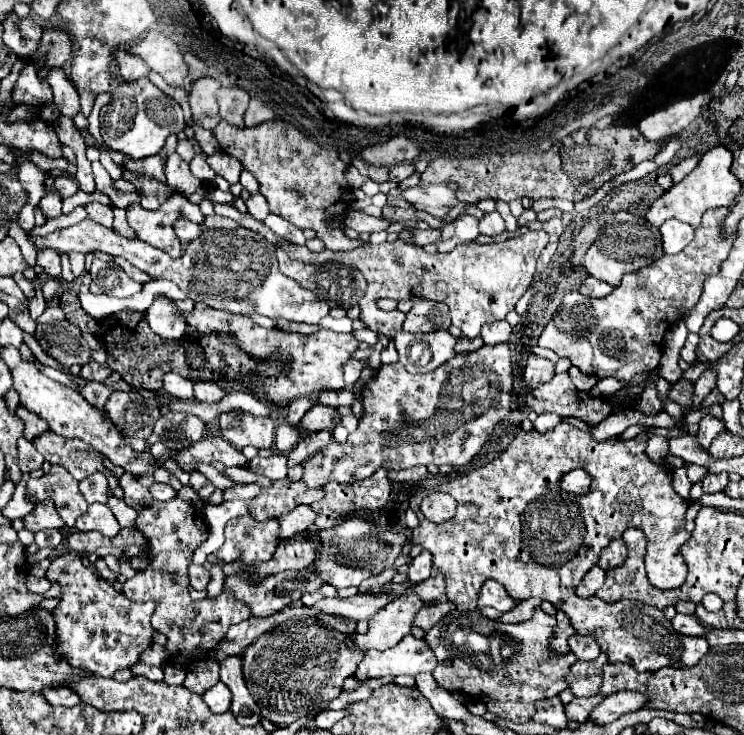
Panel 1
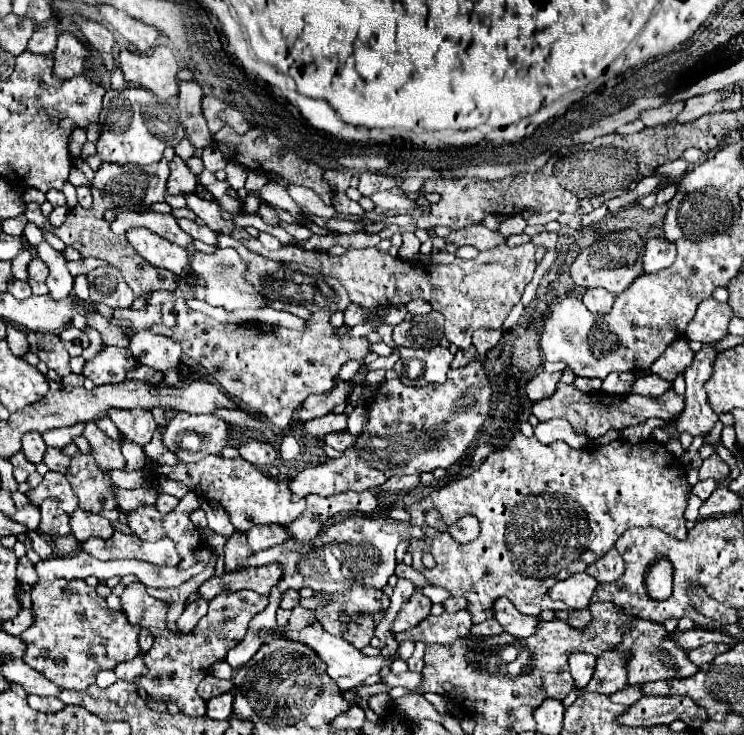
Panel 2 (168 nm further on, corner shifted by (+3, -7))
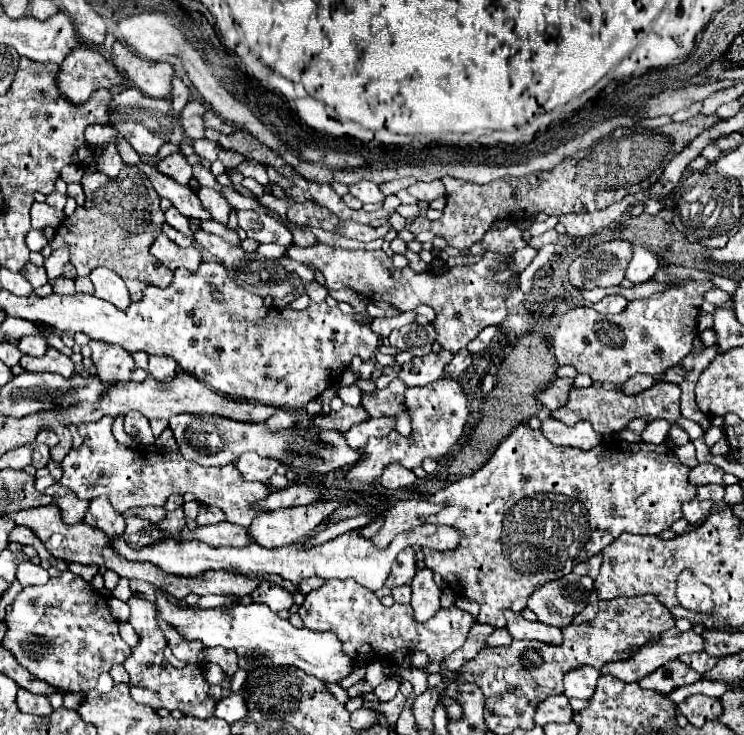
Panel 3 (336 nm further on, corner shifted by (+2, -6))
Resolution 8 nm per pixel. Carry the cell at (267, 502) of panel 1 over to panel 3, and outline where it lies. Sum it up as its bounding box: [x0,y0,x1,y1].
[60,418,272,526]

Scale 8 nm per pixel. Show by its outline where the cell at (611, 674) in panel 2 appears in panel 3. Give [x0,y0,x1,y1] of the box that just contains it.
[600,628,702,682]

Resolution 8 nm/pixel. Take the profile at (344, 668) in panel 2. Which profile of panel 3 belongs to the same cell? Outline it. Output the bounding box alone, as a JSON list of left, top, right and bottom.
[156,594,354,684]

